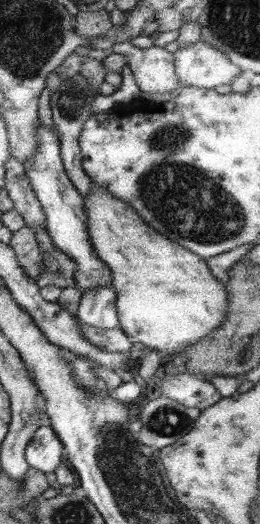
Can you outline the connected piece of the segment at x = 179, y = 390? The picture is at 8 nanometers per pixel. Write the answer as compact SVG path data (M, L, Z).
M159 372L155 378L158 380L160 397L166 397L185 406L207 408L217 403L222 397L213 384L208 381L197 379L189 373L177 373L175 375L167 372Z

